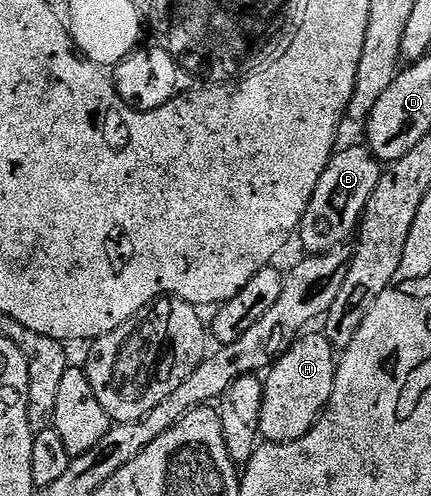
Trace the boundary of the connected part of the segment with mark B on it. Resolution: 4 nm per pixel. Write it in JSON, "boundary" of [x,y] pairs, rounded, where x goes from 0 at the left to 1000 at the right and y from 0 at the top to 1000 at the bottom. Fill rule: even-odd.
{"boundary":[[[849,294],[780,302],[763,333],[754,333],[754,349],[745,349],[735,381],[726,381],[717,421],[708,421],[708,438],[694,450],[689,470],[712,510],[742,514],[798,496],[826,472],[842,423],[852,417],[856,397],[865,397],[865,381],[875,381],[875,365],[889,347],[879,323]]]}

